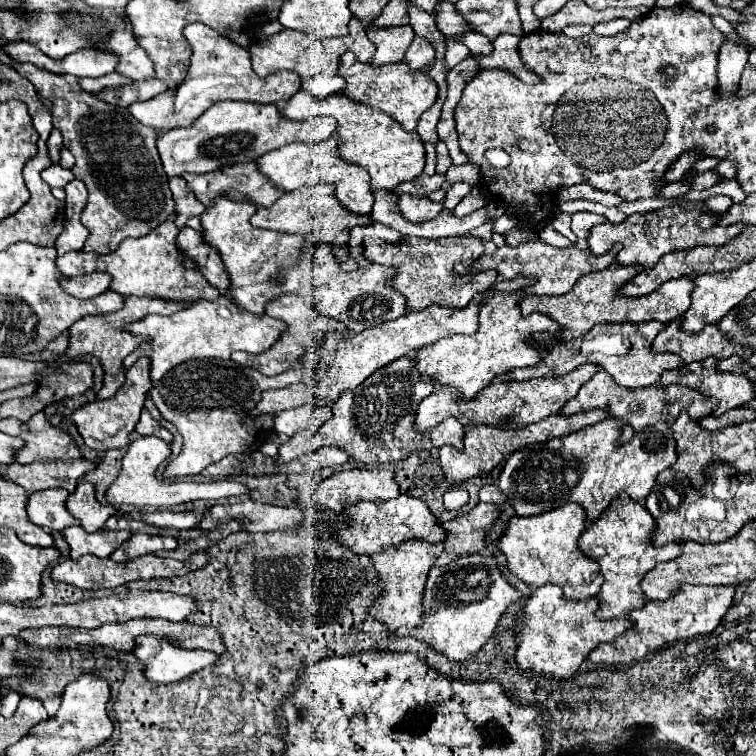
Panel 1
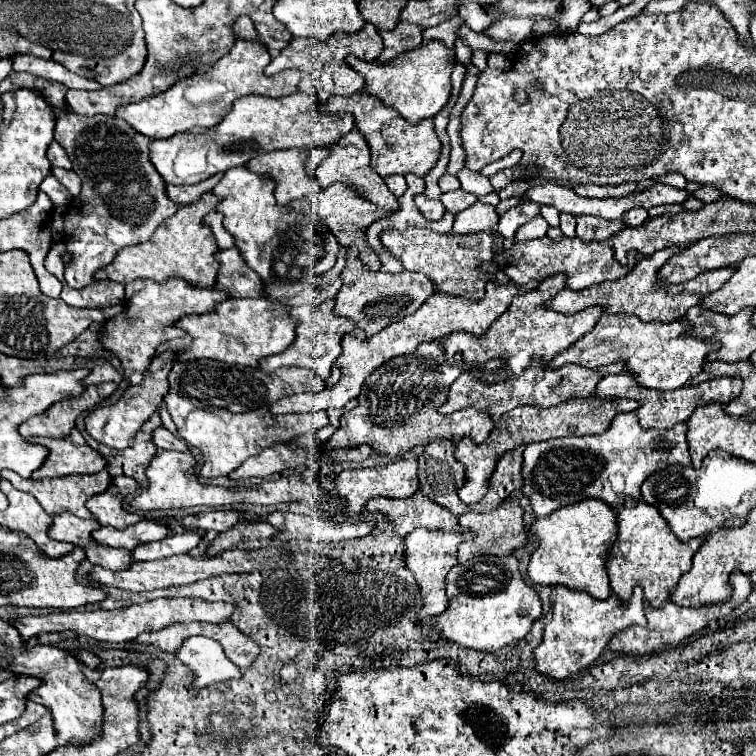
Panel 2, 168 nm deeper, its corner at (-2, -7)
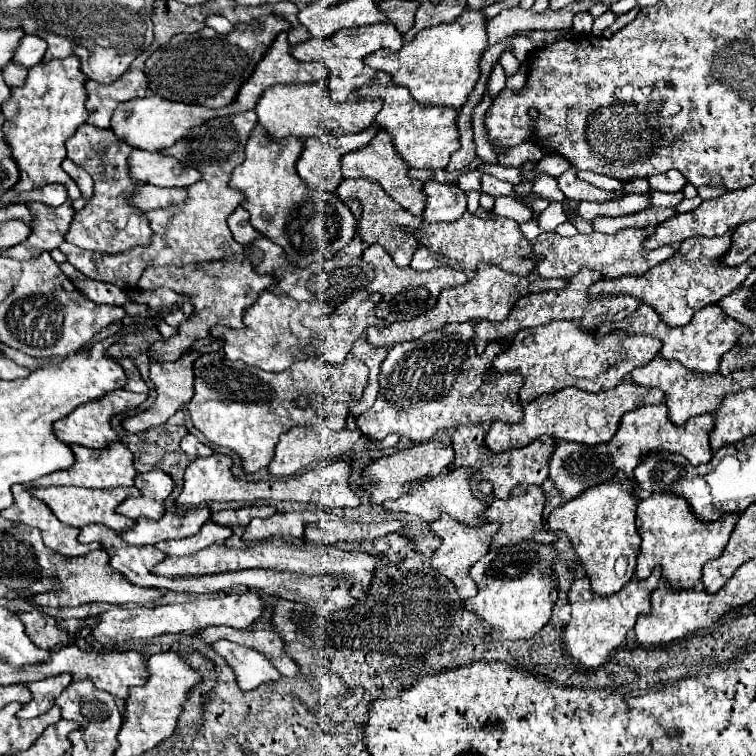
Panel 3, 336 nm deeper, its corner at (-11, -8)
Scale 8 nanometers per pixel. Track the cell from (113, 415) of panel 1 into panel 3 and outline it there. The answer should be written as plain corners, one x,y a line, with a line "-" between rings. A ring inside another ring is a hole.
189,352
189,354
183,354
179,360
173,360
173,362
151,362
151,380
157,386
159,396
157,396
155,404
149,410
145,410
145,412
141,412
137,416
125,418
123,428
127,432
133,432
133,434
143,432
143,430
147,430
151,426
167,422
181,406
185,406
187,400
193,398
193,362
199,356
201,356
201,352

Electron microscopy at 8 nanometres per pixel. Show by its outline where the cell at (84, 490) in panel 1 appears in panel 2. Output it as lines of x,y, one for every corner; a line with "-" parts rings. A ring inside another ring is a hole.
118,477
112,479
112,483
114,485
108,487
108,491
98,493
86,501
86,507
94,515
94,519
104,527
114,527
114,529
122,529
142,521
144,519
142,515
132,515
120,507
122,499
126,495
132,495
138,483
130,477

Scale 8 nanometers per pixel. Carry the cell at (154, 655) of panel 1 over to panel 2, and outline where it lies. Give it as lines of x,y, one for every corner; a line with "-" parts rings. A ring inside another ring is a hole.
188,637
182,647
174,651
174,657
192,671
192,687
196,689
208,687
218,681
236,679
242,675
242,669
238,669
226,659
222,647
218,647
214,639

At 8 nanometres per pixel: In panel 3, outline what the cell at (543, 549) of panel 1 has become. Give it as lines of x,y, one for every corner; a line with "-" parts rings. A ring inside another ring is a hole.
615,472
607,482
583,490
571,502
555,508
549,514
549,528
563,530
573,542
579,564
591,578
591,588
599,596
619,592
635,574
641,536
635,526
635,510
639,502
639,486
625,472

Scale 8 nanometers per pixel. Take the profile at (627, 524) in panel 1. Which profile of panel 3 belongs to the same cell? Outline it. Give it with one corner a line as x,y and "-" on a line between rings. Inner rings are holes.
667,492
647,496
637,506
637,530
643,542
637,556
635,578
647,578
655,566
661,566
667,586
695,588
701,580
703,564
721,556
737,520
739,514
729,514
715,522
703,522
683,496

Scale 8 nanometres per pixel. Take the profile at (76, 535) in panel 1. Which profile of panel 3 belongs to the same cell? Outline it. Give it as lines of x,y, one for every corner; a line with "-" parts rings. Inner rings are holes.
187,508
179,512
165,512
161,520
149,520
149,518
139,518
137,524
121,532
123,540
135,546
145,546
145,544
157,544
161,540
171,540
171,538
187,538
193,536
201,530
201,526
209,520
211,510
209,508

